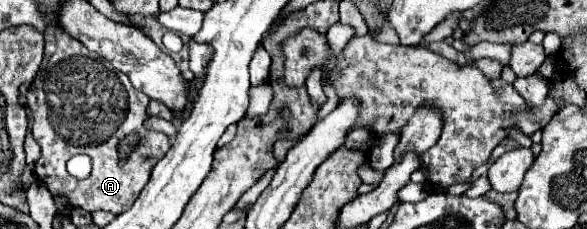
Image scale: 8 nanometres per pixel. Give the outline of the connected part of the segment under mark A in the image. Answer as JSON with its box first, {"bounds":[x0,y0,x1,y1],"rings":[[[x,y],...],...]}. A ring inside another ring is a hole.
{"bounds":[27,24,169,212],"rings":[[[51,24],[45,32],[41,70],[27,90],[27,106],[35,118],[33,138],[41,148],[41,158],[35,162],[37,180],[43,182],[51,194],[63,194],[71,206],[79,206],[87,212],[125,212],[147,184],[153,164],[169,150],[169,138],[165,134],[143,128],[147,104],[149,96],[137,92],[125,74],[119,74],[109,62]],[[129,134],[141,138],[123,160],[119,144]],[[75,154],[87,154],[91,158],[93,170],[85,180],[77,180],[65,170],[67,160]],[[145,154],[151,154],[151,160],[145,162]]]}

